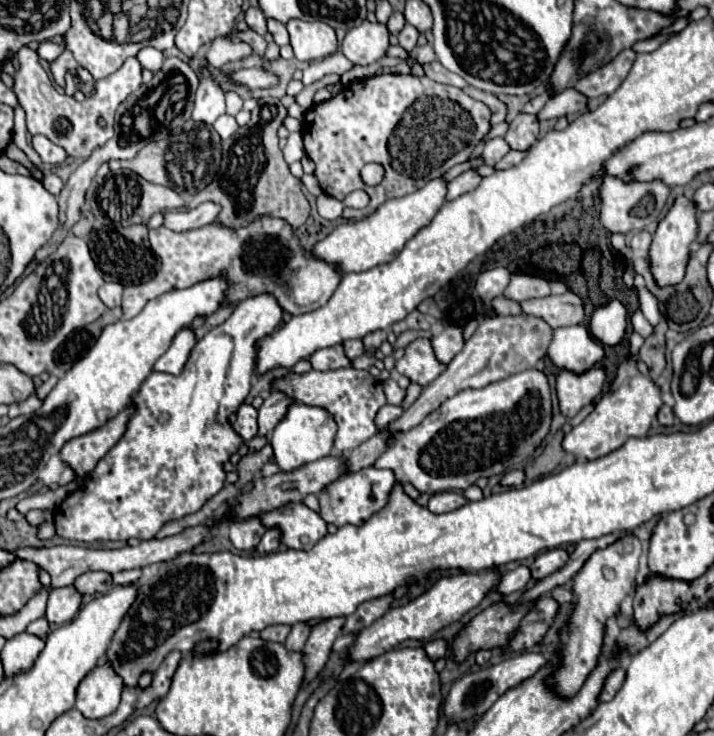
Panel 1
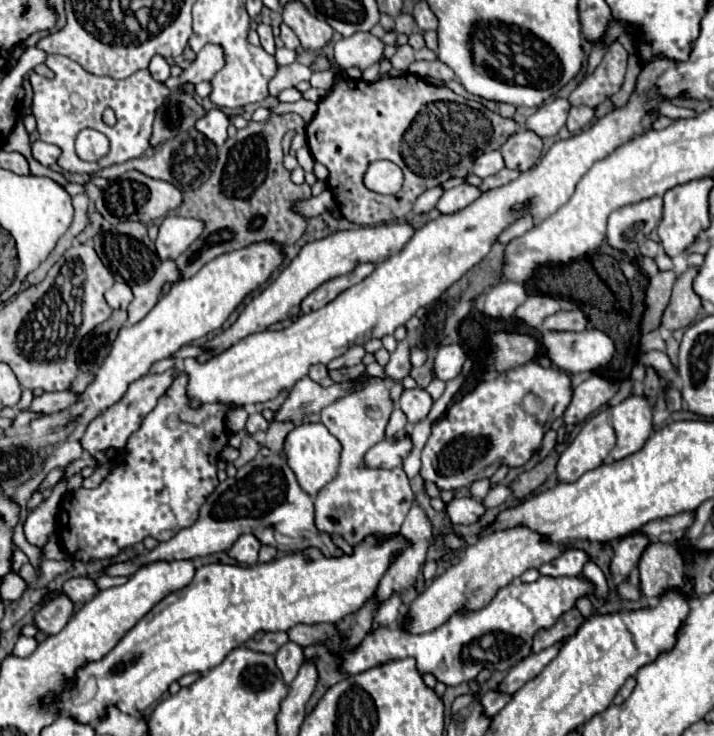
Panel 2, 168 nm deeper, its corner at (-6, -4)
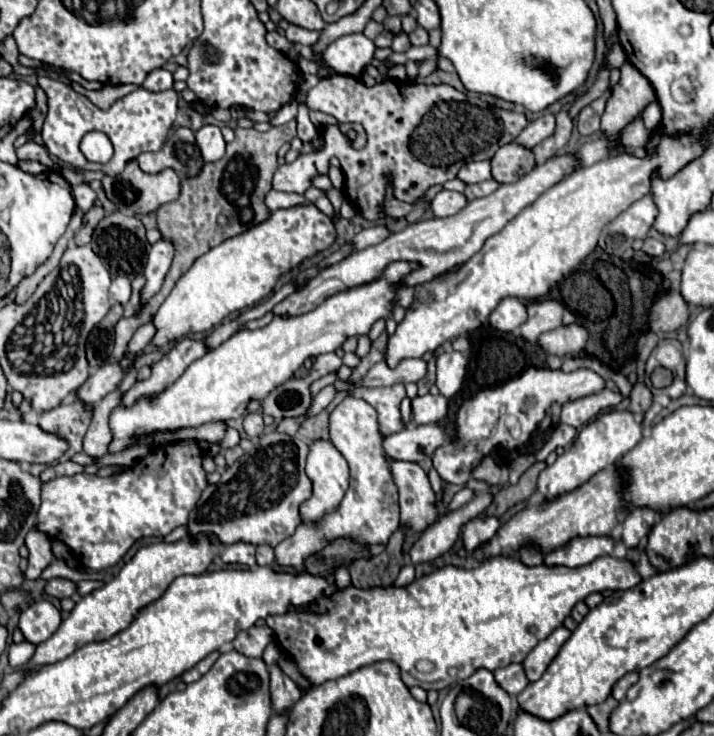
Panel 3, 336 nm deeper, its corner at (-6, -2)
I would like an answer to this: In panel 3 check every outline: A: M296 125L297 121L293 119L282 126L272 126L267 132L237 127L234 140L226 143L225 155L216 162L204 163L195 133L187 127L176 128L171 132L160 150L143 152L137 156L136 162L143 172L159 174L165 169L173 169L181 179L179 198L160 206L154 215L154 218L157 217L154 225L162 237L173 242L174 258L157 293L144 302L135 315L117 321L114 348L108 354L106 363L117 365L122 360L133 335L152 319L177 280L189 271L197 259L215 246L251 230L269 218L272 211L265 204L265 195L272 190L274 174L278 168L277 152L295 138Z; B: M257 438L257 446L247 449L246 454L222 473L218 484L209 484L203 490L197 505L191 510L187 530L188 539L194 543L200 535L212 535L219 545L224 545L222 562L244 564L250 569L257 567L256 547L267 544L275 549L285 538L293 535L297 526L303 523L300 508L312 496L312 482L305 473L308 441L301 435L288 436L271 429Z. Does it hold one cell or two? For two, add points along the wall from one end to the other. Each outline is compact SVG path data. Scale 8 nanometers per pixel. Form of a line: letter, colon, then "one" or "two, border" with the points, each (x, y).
A: two, border (204, 163), (196, 175), (181, 180)
B: two, border (224, 545), (242, 540), (253, 543), (256, 546)

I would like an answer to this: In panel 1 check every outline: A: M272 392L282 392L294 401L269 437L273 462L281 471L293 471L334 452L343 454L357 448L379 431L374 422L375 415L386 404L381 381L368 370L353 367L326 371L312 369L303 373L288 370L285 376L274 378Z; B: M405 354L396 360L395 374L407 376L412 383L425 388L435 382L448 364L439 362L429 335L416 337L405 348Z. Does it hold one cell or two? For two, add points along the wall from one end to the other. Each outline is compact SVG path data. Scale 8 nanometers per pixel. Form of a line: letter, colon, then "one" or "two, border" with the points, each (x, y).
A: two, border (294, 402), (321, 405), (327, 410), (337, 427), (333, 436), (333, 449), (335, 451)
B: one

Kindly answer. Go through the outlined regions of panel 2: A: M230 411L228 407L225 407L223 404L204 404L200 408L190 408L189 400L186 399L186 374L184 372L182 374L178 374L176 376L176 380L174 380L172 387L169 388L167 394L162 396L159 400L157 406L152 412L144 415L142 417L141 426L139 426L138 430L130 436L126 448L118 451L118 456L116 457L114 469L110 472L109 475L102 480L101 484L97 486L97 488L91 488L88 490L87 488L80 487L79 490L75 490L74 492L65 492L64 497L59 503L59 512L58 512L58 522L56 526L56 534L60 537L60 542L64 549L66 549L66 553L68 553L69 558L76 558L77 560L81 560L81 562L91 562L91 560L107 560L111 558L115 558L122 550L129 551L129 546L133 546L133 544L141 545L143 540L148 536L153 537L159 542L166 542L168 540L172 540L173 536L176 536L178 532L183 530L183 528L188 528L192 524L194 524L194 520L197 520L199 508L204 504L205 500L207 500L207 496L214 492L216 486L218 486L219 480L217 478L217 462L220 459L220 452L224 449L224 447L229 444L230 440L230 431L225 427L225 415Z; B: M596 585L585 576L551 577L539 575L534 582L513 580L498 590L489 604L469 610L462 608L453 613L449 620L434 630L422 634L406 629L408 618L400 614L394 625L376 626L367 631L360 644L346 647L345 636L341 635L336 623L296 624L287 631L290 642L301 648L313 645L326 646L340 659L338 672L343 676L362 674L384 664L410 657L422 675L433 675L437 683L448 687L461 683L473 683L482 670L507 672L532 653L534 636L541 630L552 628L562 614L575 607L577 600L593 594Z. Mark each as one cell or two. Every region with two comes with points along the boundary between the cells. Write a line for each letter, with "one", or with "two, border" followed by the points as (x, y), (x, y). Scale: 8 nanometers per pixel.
A: one
B: one

